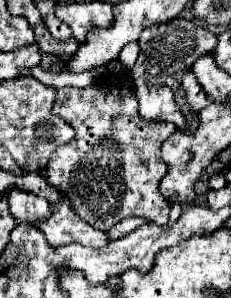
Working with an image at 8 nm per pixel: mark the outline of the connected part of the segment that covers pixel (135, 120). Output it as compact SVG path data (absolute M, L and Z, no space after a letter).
M109 73L95 85L85 89L77 87L57 89L55 99L55 113L61 115L75 129L77 135L69 145L63 145L53 153L47 165L47 179L69 197L71 207L83 221L105 231L129 215L147 217L157 225L167 225L171 209L169 203L159 193L159 181L167 173L167 165L161 159L161 145L171 133L177 131L177 127L161 121L143 121L137 115L137 99L133 97L129 87L131 87L129 73L121 73L119 77L113 77Z

